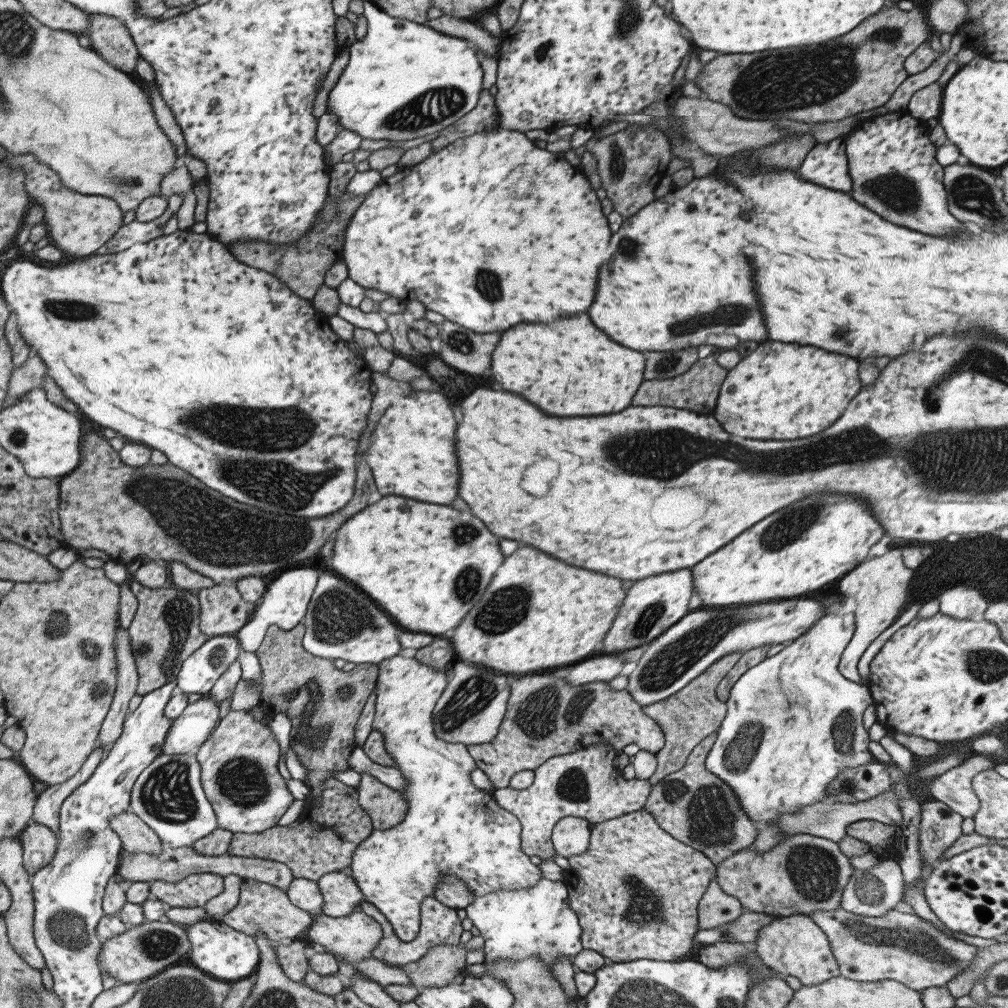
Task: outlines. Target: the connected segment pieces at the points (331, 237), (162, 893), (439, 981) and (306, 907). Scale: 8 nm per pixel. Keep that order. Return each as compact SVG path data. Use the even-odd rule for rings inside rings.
M343 193L340 194L340 198L334 200L332 195L328 194L318 213L314 228L292 246L288 243L284 246L272 246L266 241L236 241L226 246L238 261L276 275L276 278L285 282L300 298L311 301L316 291L324 284L324 276L328 269L342 258L344 234L354 213L363 204L365 196L367 193L360 196Z
M215 873L192 874L176 883L150 881L149 893L169 908L202 907L224 892L223 877Z
M461 943L454 946L439 944L431 948L418 960L418 967L409 975L410 985L418 990L450 985L455 977L466 971L467 952Z
M295 878L285 892L292 905L314 917L322 915L323 894L318 882L306 878Z

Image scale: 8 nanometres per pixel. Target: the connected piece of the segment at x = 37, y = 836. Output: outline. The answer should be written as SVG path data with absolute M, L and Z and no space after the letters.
M30 822L18 837L23 847L24 870L28 872L28 876L36 874L48 862L52 862L58 839L51 828Z

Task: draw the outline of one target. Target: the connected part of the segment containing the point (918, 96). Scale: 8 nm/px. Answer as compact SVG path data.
M936 81L914 93L906 109L914 118L930 120L938 118L943 101L943 87Z

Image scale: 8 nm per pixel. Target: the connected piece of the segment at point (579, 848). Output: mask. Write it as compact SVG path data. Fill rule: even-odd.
M567 816L561 818L551 834L556 854L566 859L584 854L590 846L592 824L585 818Z

